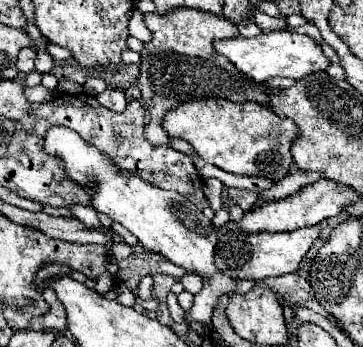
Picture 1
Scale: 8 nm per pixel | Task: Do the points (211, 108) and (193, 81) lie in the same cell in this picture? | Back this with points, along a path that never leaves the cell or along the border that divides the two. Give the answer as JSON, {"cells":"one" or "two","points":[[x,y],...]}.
{"cells":"two","points":[[171,139],[162,128],[161,123],[164,114],[178,106],[178,104],[206,97],[231,100],[237,103],[252,101],[269,106]]}

